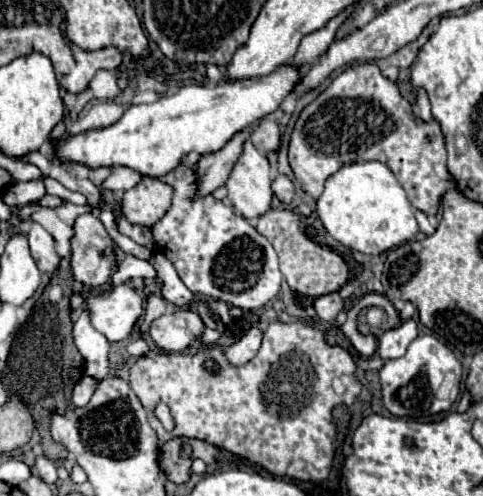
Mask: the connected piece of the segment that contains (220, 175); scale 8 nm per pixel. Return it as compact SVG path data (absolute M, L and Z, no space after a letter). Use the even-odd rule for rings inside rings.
M251 128L237 132L221 150L203 154L197 162L201 170L201 194L211 194L215 188L223 186L243 152L243 142L249 138Z

